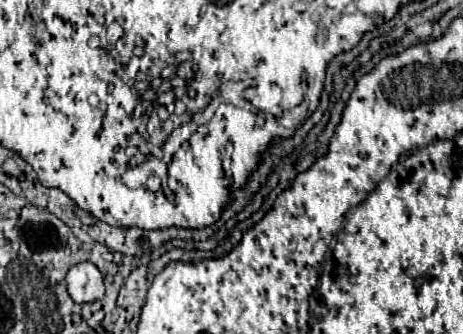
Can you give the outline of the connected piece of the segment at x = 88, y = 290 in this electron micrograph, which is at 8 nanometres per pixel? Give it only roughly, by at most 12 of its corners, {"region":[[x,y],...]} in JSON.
{"region":[[89,261],[73,265],[67,281],[75,303],[105,295],[103,275]]}

